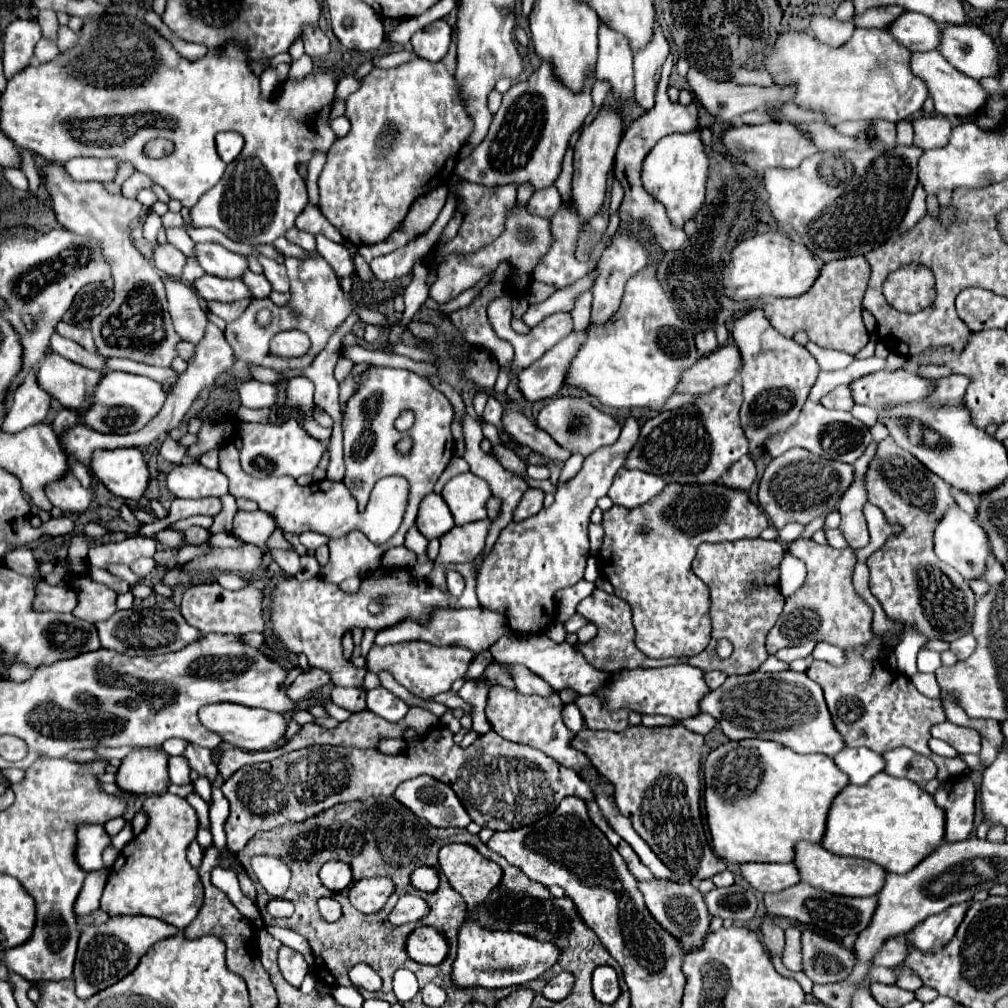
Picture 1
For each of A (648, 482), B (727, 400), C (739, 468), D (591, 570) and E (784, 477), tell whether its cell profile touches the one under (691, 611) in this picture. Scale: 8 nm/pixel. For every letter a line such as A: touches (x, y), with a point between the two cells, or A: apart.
A: touches (643, 503)
B: touches (692, 482)
C: touches (731, 487)
D: touches (598, 567)
E: touches (764, 513)

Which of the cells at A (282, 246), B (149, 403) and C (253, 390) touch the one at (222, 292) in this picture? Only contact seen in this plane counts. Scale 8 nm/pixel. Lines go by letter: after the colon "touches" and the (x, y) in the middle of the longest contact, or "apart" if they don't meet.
A: apart
B: apart
C: apart

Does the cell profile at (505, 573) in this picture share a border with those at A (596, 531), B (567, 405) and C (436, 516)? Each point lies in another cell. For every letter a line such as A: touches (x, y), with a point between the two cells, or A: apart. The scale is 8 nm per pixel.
A: touches (588, 537)
B: touches (607, 445)
C: apart

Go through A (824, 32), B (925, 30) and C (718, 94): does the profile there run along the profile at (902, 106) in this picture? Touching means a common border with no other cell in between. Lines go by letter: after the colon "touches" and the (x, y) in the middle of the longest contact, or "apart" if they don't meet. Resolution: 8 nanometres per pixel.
A: touches (830, 46)
B: touches (899, 41)
C: touches (789, 84)

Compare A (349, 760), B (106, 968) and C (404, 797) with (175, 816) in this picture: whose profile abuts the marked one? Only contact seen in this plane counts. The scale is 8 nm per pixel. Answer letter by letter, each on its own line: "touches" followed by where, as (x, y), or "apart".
A: apart
B: touches (149, 916)
C: apart

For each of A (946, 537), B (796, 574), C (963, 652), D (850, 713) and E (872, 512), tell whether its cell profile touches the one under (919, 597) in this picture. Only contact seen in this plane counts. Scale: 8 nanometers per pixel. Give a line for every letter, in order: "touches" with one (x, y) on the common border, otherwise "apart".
A: touches (937, 555)
B: apart
C: touches (960, 636)
D: touches (878, 599)
E: touches (888, 523)

